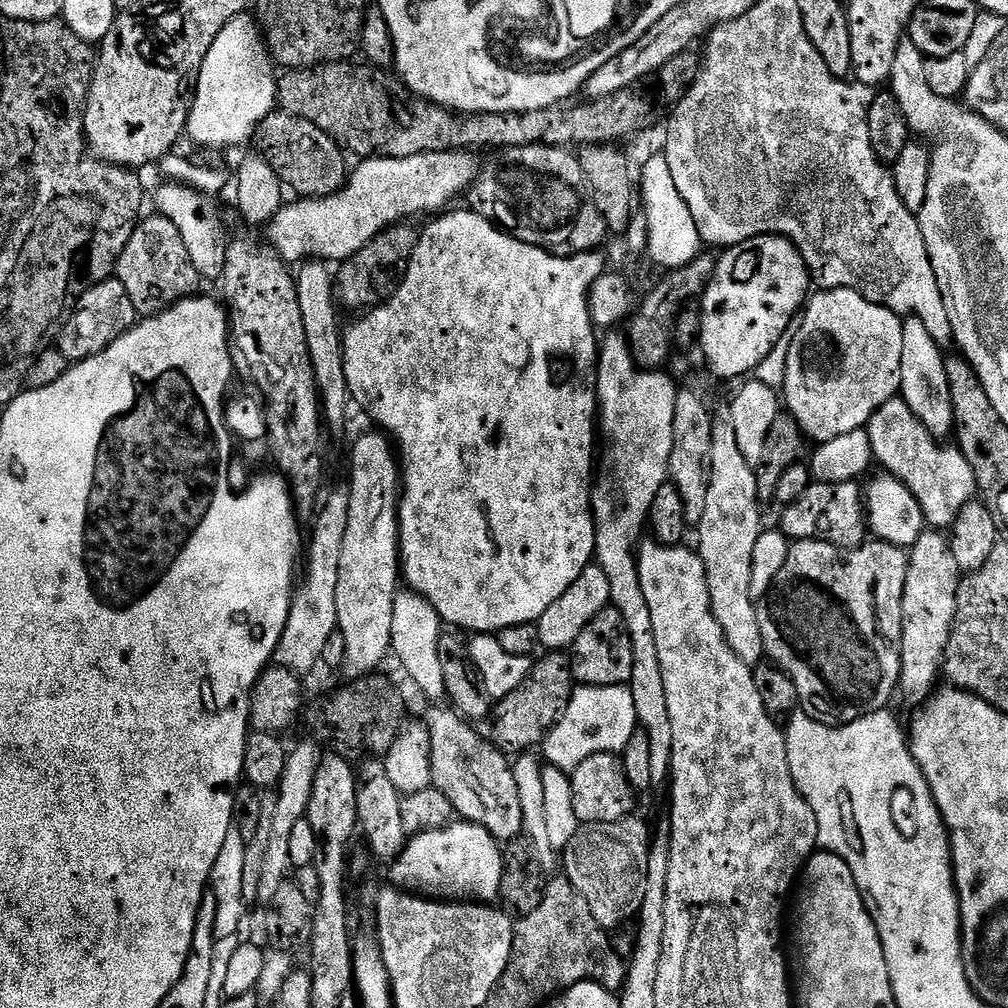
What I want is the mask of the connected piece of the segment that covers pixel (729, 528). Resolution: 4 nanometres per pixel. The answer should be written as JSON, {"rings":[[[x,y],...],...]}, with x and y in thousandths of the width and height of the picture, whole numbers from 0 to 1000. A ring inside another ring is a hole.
{"rings":[[[711,420],[707,424],[702,462],[704,467],[700,506],[696,506],[692,521],[692,551],[698,559],[700,577],[704,585],[704,601],[712,621],[716,621],[716,629],[724,645],[736,658],[750,661],[759,654],[759,649],[756,627],[752,625],[750,599],[744,593],[744,558],[748,550],[748,538],[752,538],[756,527],[756,497],[750,491],[750,469],[747,461],[742,460],[740,454],[736,454],[725,420]]]}

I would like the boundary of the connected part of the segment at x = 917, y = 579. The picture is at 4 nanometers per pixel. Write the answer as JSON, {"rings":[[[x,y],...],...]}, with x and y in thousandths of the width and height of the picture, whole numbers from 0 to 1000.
{"rings":[[[933,526],[916,528],[901,548],[901,568],[895,593],[891,680],[894,688],[906,690],[912,696],[926,689],[929,674],[934,674],[937,646],[942,637],[944,618],[948,612],[948,590],[953,574],[954,568],[950,558],[946,558],[941,533]]]}

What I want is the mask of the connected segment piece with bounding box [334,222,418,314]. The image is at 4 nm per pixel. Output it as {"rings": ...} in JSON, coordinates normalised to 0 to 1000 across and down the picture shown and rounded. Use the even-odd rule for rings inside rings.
{"rings":[[[398,220],[382,228],[379,233],[372,234],[364,244],[355,248],[346,258],[340,259],[336,263],[337,267],[331,270],[331,295],[334,303],[338,307],[350,306],[353,312],[360,311],[362,308],[368,308],[382,302],[388,294],[393,291],[394,285],[399,277],[399,271],[405,266],[409,259],[409,249],[413,246],[415,237],[414,227],[409,227],[410,223],[405,220]]]}

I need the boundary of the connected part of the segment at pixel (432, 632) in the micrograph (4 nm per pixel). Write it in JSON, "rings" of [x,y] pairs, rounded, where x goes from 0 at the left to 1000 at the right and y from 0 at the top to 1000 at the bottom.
{"rings":[[[401,585],[396,588],[391,596],[391,617],[387,617],[387,644],[390,652],[397,654],[401,667],[413,678],[413,683],[422,690],[425,696],[437,696],[441,693],[440,670],[437,656],[437,623],[438,616],[435,608],[427,601],[425,595],[419,591]]]}

